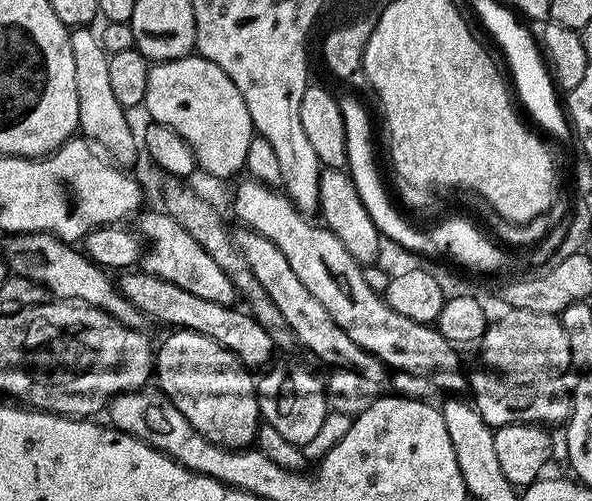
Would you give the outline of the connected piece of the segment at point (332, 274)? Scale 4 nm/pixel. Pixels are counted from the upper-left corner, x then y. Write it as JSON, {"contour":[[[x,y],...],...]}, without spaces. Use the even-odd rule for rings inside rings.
{"contour":[[[245,179],[233,197],[233,209],[244,228],[271,239],[271,243],[287,255],[291,271],[295,271],[303,287],[323,303],[331,319],[347,331],[351,343],[359,343],[363,351],[375,355],[390,370],[398,369],[413,377],[430,377],[439,388],[446,389],[446,394],[466,392],[467,373],[461,370],[461,357],[457,354],[460,352],[453,342],[433,325],[415,323],[415,319],[391,311],[384,296],[367,284],[365,269],[347,252],[347,247],[343,247],[343,243],[339,243],[337,236],[324,224],[313,222],[306,214],[300,213],[284,192],[262,185],[260,181]]]}

